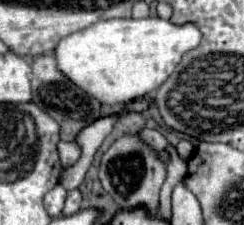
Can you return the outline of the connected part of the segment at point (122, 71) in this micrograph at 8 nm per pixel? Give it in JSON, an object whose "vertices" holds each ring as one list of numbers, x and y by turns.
{"vertices":[[159,16,141,20,115,18,95,22,63,38,53,54,59,70,83,92,97,98,101,104,127,104,133,98,157,90,173,74,181,58,199,46,201,38,201,30,191,22,173,24]]}

